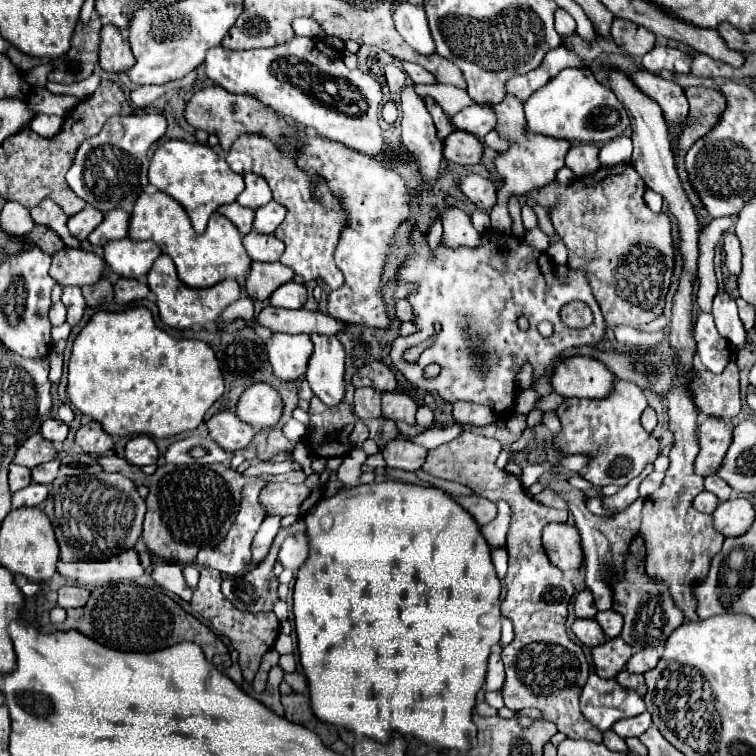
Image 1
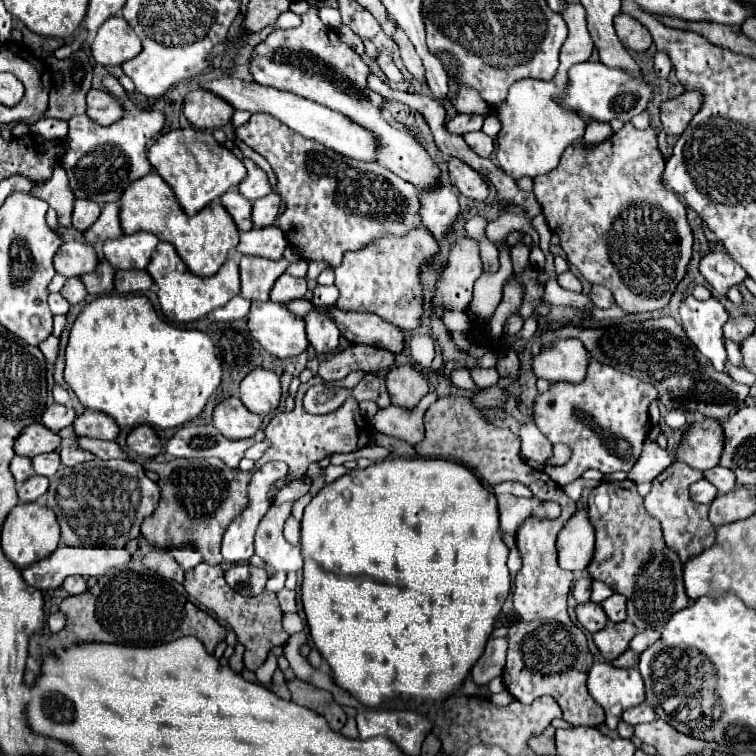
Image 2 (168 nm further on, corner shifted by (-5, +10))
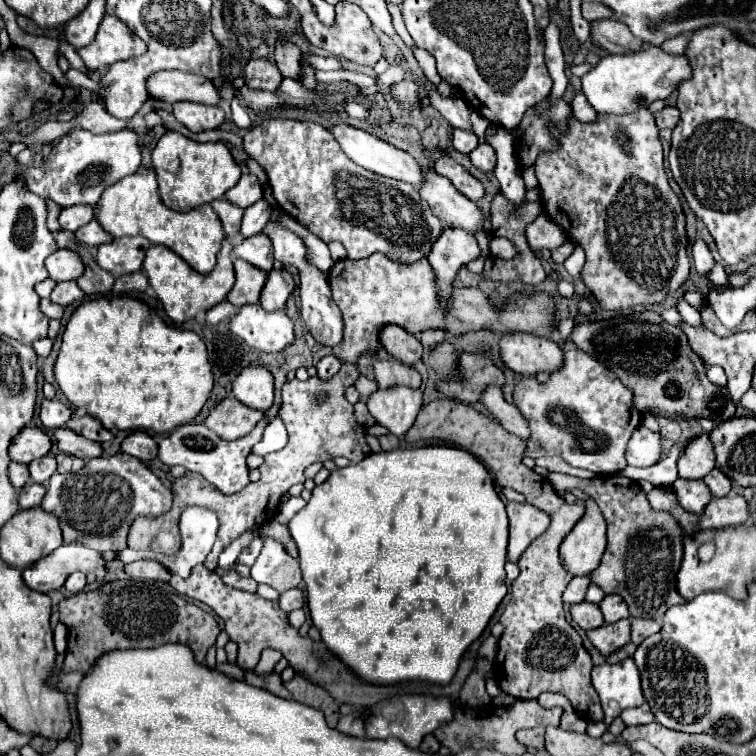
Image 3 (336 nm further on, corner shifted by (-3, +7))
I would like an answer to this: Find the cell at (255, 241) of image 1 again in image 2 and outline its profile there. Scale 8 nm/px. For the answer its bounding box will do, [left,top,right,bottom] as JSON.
[236,225,288,259]

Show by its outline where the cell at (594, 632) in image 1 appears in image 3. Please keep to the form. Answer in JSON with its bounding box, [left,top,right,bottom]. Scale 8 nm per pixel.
[570,602,604,630]

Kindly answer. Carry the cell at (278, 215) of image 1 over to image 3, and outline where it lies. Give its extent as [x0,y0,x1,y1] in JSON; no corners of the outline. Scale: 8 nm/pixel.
[240,200,272,238]

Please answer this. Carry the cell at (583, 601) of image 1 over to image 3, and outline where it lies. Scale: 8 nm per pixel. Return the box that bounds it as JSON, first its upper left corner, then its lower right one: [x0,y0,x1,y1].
[564,576,590,604]

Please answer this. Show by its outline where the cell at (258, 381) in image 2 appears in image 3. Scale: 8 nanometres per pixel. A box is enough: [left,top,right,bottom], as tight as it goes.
[232,366,274,410]

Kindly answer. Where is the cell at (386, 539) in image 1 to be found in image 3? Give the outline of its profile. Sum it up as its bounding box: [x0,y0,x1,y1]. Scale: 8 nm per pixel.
[288,444,508,686]

